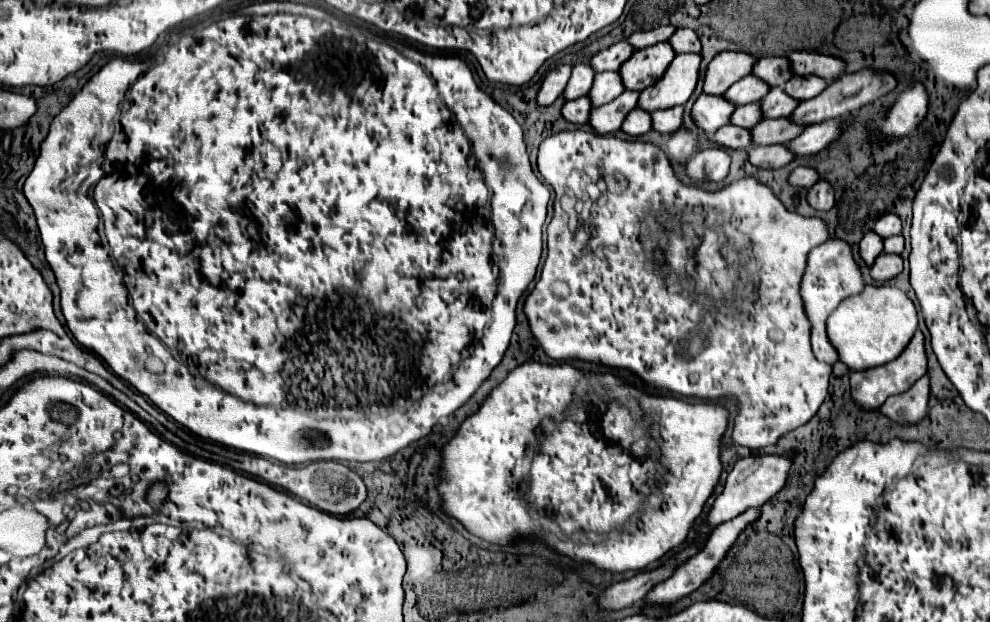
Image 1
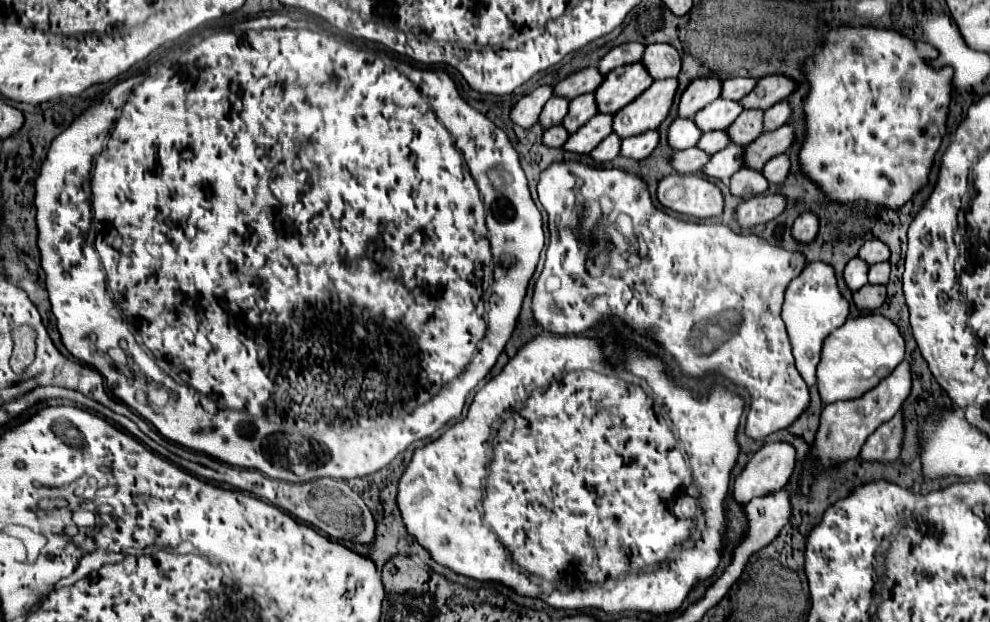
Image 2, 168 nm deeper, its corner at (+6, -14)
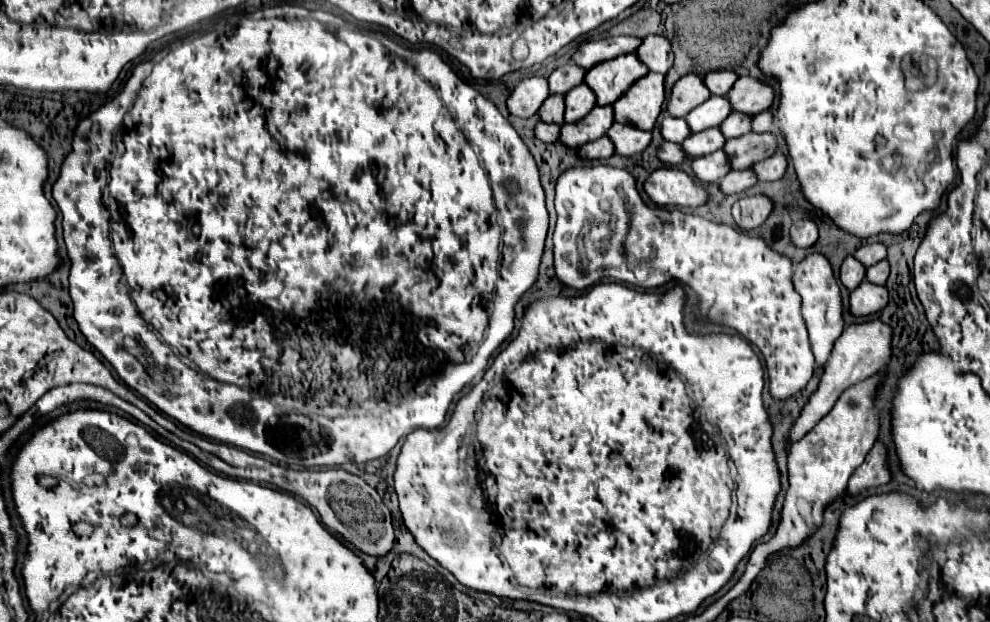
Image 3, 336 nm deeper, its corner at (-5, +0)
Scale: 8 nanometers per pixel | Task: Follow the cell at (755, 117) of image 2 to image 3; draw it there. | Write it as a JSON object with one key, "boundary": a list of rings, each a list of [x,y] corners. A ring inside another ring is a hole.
{"boundary":[[[732,112],[732,114],[720,124],[720,132],[722,132],[726,138],[736,138],[736,136],[748,134],[748,132],[750,132],[750,120],[752,120],[752,116],[748,116],[748,114]]]}

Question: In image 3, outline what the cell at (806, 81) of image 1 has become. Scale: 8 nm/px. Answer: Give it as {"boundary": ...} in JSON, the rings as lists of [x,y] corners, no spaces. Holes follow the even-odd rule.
{"boundary":[[[768,110],[752,116],[752,132],[768,132],[772,126],[772,114]]]}

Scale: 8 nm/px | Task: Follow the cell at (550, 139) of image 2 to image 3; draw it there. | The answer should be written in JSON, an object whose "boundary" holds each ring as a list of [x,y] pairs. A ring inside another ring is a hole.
{"boundary":[[[538,122],[536,128],[536,138],[542,140],[542,142],[556,142],[558,136],[560,136],[560,126],[558,124],[544,124],[544,122]]]}

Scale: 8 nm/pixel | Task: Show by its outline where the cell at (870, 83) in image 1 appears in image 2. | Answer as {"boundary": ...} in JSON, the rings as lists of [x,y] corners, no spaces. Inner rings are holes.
{"boundary":[[[783,124],[773,132],[763,132],[755,142],[747,146],[745,166],[761,170],[769,158],[787,152],[793,146],[793,142],[795,142],[795,130],[791,128],[791,124]]]}

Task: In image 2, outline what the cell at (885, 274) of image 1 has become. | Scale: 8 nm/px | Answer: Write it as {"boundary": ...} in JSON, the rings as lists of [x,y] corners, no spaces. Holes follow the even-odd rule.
{"boundary":[[[865,284],[861,290],[857,290],[853,294],[853,302],[867,312],[877,310],[885,302],[885,298],[887,298],[887,286],[885,284],[877,284],[877,286]]]}

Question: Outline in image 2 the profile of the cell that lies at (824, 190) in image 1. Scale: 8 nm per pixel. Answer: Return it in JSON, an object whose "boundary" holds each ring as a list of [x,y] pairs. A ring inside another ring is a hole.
{"boundary":[[[803,212],[797,216],[793,224],[793,238],[799,242],[811,242],[817,236],[817,214],[813,212]]]}

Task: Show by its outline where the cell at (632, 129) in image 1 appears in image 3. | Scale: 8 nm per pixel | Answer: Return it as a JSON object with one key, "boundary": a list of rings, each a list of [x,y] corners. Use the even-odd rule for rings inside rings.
{"boundary":[[[602,136],[596,142],[588,142],[588,144],[580,146],[576,150],[576,154],[582,160],[604,160],[604,158],[610,158],[614,154],[614,146],[612,146],[612,142],[606,136]]]}

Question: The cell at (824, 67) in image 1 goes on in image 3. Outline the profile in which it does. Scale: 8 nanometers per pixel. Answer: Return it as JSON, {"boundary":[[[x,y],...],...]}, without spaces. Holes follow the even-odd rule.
{"boundary":[[[746,76],[746,78],[736,80],[736,84],[730,88],[726,98],[732,104],[734,112],[744,112],[744,114],[754,116],[754,114],[770,108],[772,100],[774,100],[774,92],[764,82]]]}

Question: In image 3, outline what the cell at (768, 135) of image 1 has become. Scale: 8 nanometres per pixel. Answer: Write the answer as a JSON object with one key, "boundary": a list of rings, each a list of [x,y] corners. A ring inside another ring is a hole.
{"boundary":[[[716,150],[712,154],[706,154],[706,156],[700,156],[700,158],[692,160],[694,178],[700,180],[702,184],[710,184],[710,182],[716,182],[716,180],[724,178],[728,170],[730,170],[728,156],[722,150]]]}

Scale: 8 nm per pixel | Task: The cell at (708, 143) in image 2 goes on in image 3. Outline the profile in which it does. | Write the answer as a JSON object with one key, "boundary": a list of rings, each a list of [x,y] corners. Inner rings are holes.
{"boundary":[[[708,128],[698,134],[690,134],[688,140],[684,140],[680,146],[684,148],[684,156],[688,156],[688,160],[692,160],[692,158],[700,158],[704,154],[720,150],[724,146],[724,142],[726,142],[726,138],[722,136],[722,132],[718,128]]]}

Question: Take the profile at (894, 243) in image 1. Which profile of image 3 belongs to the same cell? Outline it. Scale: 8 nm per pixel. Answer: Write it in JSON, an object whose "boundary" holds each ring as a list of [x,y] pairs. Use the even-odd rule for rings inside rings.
{"boundary":[[[882,260],[882,262],[878,262],[876,266],[872,266],[872,268],[866,270],[866,280],[872,282],[872,284],[880,284],[880,286],[884,286],[886,280],[888,280],[888,274],[890,274],[888,262]]]}

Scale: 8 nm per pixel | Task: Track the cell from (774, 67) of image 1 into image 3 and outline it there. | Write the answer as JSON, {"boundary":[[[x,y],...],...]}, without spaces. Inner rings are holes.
{"boundary":[[[716,70],[716,72],[706,72],[704,74],[704,84],[708,86],[710,94],[714,96],[726,96],[728,90],[732,88],[732,84],[736,82],[736,74],[728,72],[728,70]]]}

